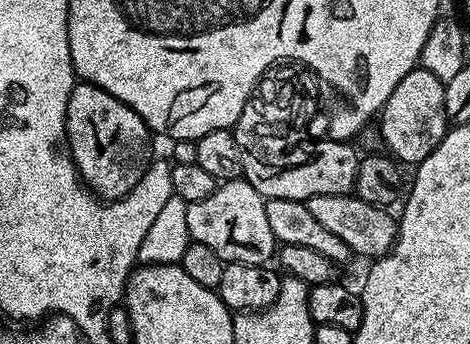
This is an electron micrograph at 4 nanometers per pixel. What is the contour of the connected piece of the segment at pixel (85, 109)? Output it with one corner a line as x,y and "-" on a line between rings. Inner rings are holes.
75,82
66,102
66,140
78,176
99,199
122,199
134,192
152,162
150,139
150,128
124,101
91,83

